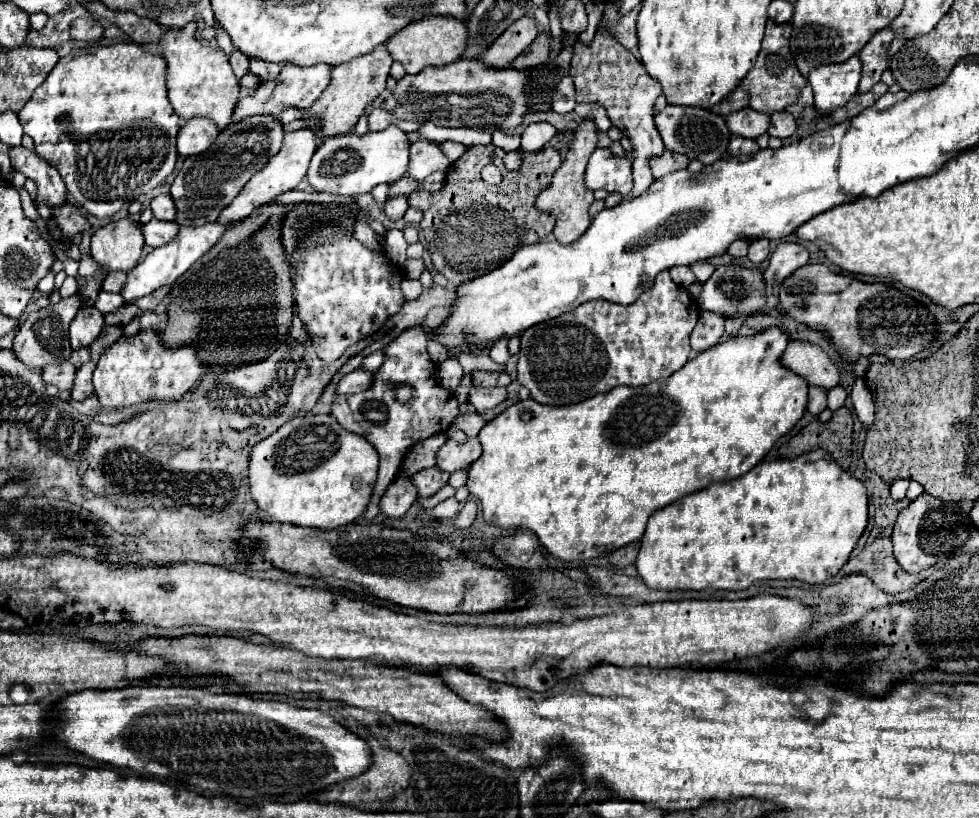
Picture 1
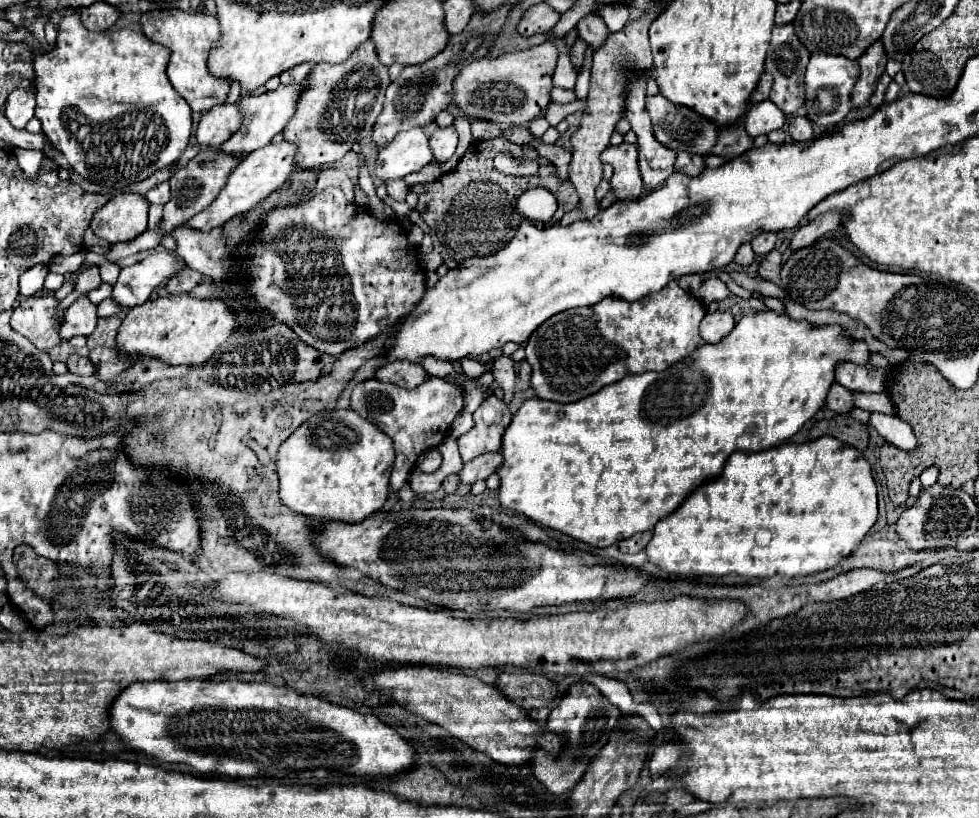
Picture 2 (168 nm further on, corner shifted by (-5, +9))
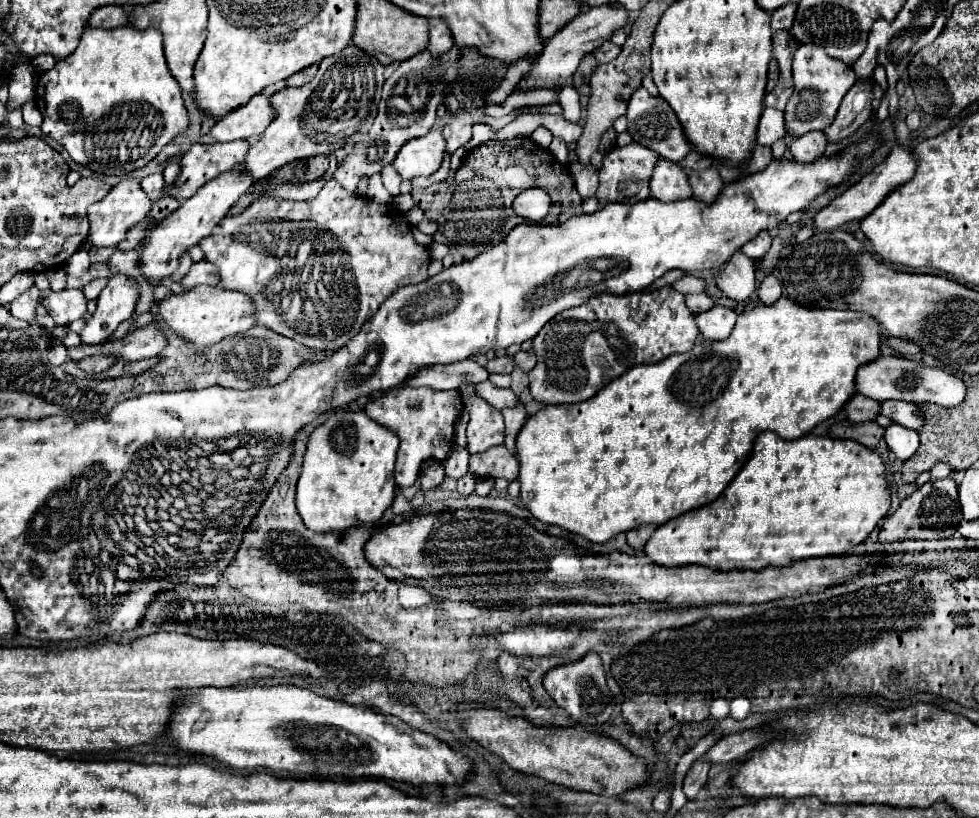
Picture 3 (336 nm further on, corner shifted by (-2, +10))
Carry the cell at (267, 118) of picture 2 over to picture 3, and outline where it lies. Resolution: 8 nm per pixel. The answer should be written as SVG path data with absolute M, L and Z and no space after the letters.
M234 140L230 144L192 144L192 148L182 156L178 184L168 194L178 200L190 198L208 180L242 162L248 154L248 148L248 140Z

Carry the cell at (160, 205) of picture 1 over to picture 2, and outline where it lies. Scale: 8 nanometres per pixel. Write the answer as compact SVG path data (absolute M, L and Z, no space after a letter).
M159 183L147 191L147 199L157 205L165 205L169 201L169 183Z

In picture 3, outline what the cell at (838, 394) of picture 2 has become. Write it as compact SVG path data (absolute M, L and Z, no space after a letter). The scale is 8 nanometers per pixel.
M852 394L852 398L844 406L844 412L852 422L866 422L878 416L878 406L880 402L876 400L870 400L862 394Z

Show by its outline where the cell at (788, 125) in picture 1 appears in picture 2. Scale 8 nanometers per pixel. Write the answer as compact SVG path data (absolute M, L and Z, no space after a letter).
M795 117L791 119L789 123L789 135L793 137L793 141L811 141L815 137L815 131L813 131L813 125L805 119L805 117Z

